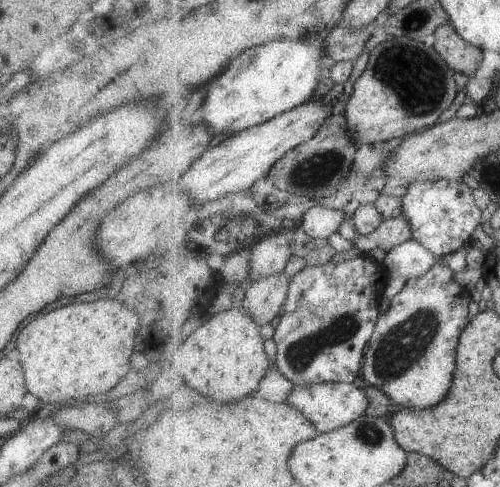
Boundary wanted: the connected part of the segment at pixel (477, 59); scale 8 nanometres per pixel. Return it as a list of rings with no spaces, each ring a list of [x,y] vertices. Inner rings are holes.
[[[452,23],[442,24],[434,36],[435,48],[455,72],[473,75],[480,69],[484,59],[483,49],[466,41]]]

